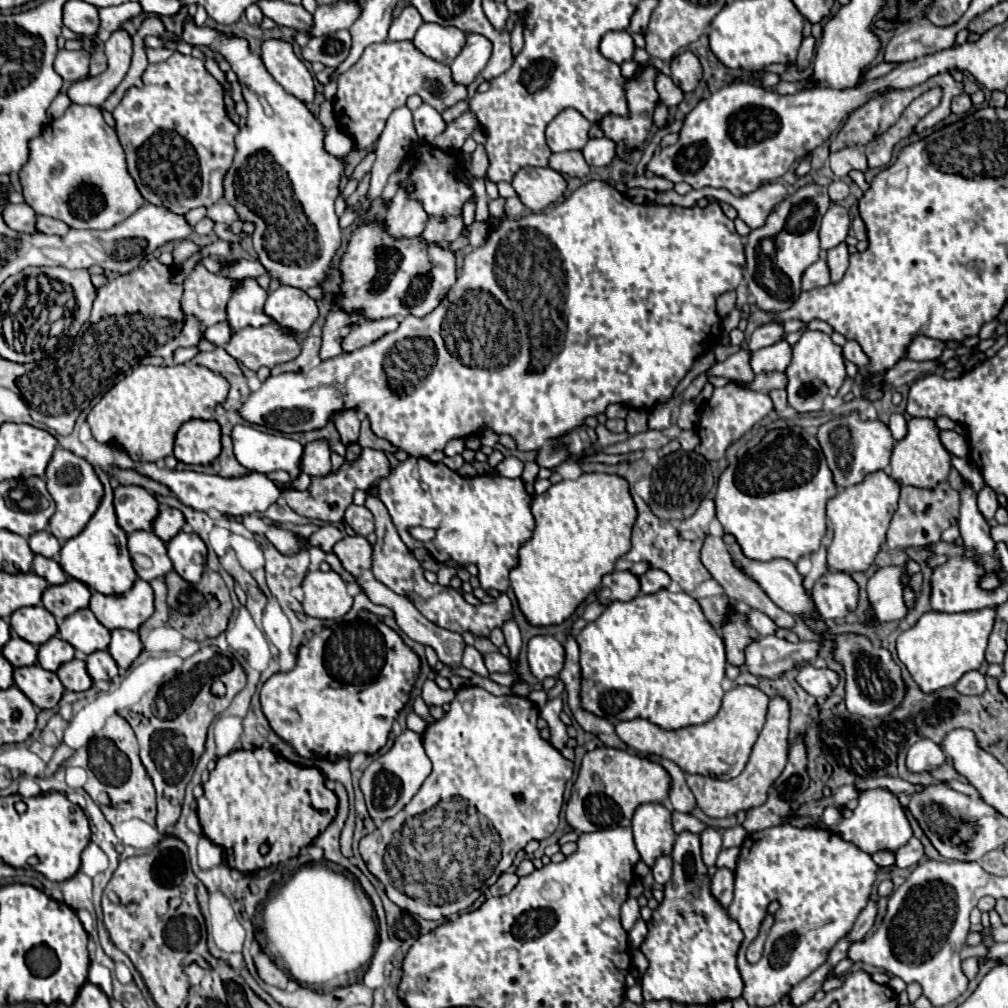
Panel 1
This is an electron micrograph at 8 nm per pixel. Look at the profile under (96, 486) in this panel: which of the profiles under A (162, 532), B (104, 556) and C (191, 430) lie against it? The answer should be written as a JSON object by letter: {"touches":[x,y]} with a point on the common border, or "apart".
{"A":"apart","B":{"touches":[89,518]},"C":"apart"}

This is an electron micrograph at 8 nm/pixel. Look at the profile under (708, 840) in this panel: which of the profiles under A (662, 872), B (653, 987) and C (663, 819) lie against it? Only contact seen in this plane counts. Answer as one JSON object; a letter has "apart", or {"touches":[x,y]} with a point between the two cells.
{"A":"apart","B":{"touches":[700,852]},"C":"apart"}

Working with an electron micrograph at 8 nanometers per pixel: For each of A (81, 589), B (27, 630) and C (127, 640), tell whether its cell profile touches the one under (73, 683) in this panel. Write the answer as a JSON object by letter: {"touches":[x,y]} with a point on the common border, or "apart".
{"A":"apart","B":"apart","C":"apart"}

